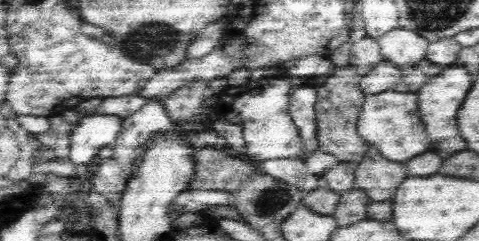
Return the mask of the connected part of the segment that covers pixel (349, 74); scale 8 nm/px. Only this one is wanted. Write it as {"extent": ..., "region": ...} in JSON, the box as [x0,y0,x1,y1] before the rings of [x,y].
{"extent":[316,67,368,164],"region":[[[353,67],[335,68],[333,75],[325,76],[321,87],[316,87],[316,141],[318,149],[334,157],[337,162],[352,161],[358,164],[368,148],[356,130],[357,117],[361,111],[364,97],[359,89],[362,75]]]}

